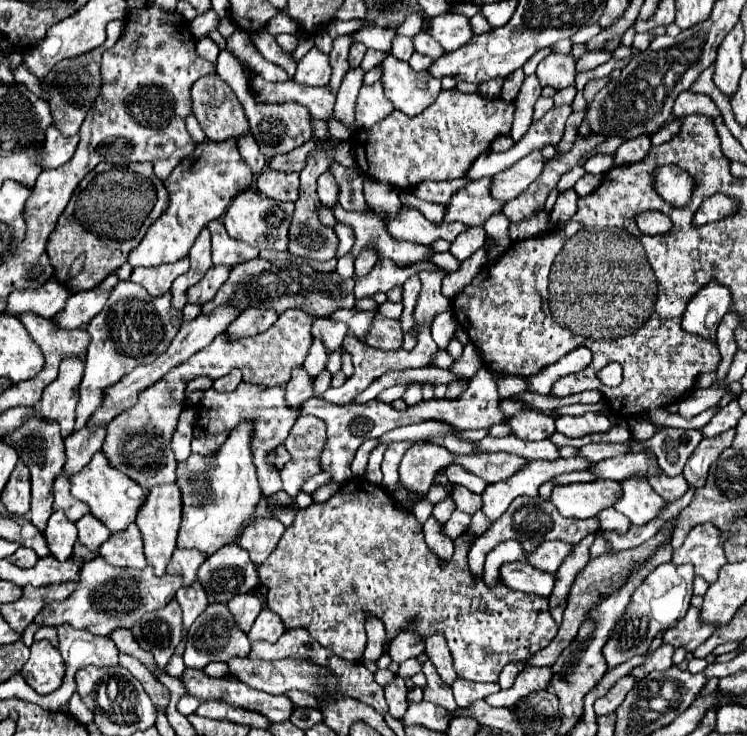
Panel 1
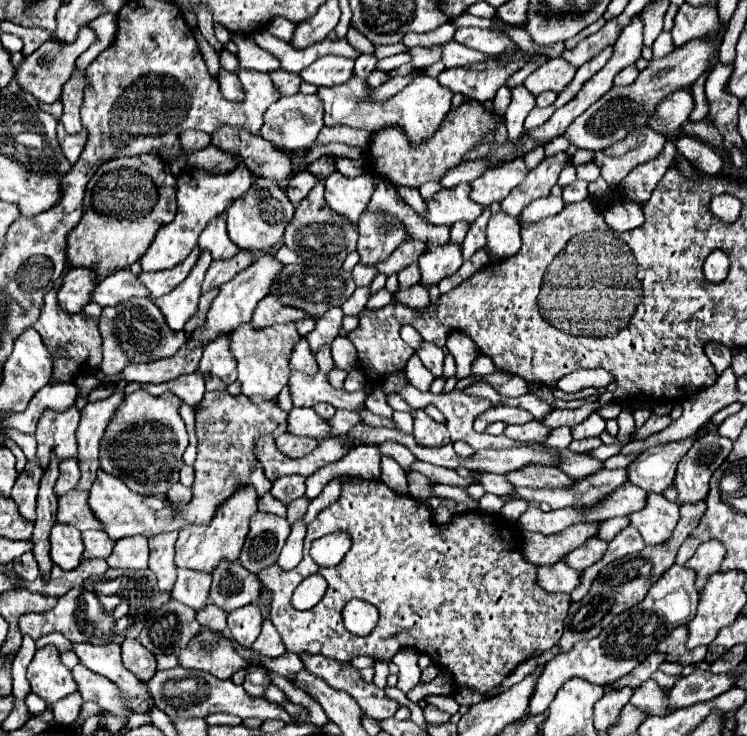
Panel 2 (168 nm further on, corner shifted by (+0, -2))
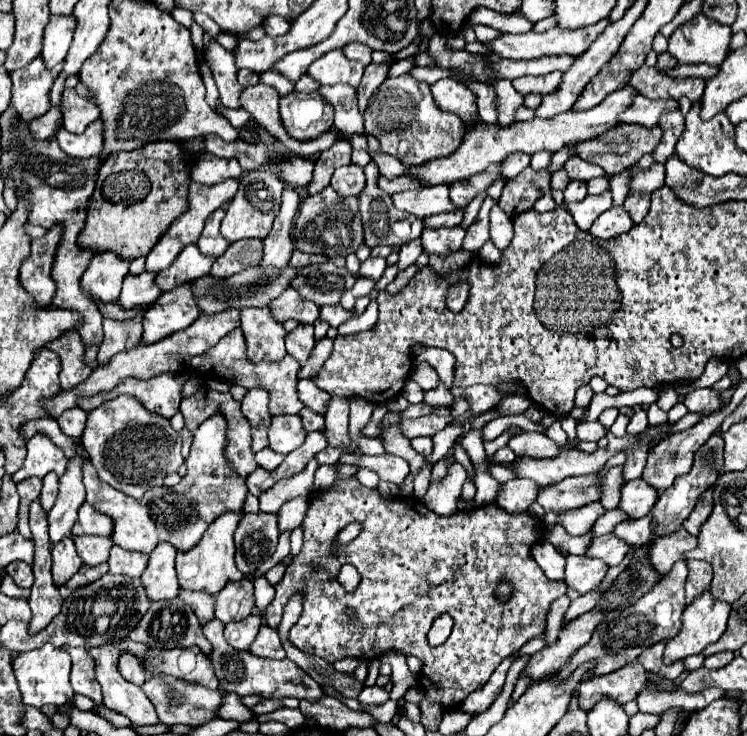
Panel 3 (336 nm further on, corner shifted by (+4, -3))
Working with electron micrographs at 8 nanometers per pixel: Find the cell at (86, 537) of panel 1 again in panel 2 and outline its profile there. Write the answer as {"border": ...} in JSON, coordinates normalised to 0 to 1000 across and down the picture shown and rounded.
{"border":[[[112,721],[110,735],[112,735],[112,760],[123,760],[123,757],[142,760],[153,743],[153,735],[145,732],[139,721]]]}

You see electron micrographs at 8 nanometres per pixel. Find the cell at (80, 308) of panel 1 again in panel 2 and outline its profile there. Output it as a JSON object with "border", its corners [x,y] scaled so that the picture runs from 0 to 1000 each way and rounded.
{"border":[[[163,365],[139,382],[129,387],[129,393],[120,401],[123,412],[131,412],[134,417],[155,414],[161,409],[171,409],[177,404],[198,404],[198,393],[177,374],[171,365]]]}

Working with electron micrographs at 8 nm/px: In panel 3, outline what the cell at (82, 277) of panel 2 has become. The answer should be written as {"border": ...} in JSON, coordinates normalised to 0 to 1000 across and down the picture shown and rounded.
{"border":[[[131,342],[110,375],[110,391],[120,402],[134,402],[134,408],[155,408],[171,375],[171,361],[174,353],[161,351],[155,342]]]}

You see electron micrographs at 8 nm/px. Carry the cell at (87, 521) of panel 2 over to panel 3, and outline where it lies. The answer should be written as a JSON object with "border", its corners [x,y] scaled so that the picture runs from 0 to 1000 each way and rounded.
{"border":[[[118,682],[107,688],[104,707],[96,717],[96,728],[150,728],[150,704],[145,698],[137,698],[134,693],[123,690]]]}

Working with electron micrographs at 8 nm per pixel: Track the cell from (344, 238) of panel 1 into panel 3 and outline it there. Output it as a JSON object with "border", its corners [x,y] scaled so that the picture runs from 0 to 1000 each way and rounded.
{"border":[[[477,223],[469,226],[455,226],[447,239],[442,253],[455,261],[455,266],[477,266],[487,258],[490,253],[490,242],[487,242],[487,231],[479,228]]]}

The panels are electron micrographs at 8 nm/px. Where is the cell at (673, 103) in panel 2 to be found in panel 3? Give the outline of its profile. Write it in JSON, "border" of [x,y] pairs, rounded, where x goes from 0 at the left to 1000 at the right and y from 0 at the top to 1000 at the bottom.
{"border":[[[849,130],[846,141],[835,149],[835,155],[830,158],[833,166],[841,168],[862,168],[865,174],[881,171],[881,160],[889,152],[900,152],[900,147],[905,147],[905,136],[867,136],[862,130]]]}

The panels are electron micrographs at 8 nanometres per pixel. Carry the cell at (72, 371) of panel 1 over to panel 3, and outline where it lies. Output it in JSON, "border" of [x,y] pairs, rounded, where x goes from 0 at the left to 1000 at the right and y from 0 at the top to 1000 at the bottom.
{"border":[[[48,590],[37,598],[37,620],[32,625],[32,633],[16,647],[16,655],[29,655],[40,647],[59,649],[64,641],[75,641],[83,647],[88,641],[91,625],[86,622],[86,614],[80,609],[72,609],[72,603],[62,595]]]}

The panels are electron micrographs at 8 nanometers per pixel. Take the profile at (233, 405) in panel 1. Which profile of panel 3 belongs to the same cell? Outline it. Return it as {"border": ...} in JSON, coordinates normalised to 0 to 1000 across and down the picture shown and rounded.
{"border":[[[295,563],[278,568],[262,587],[260,601],[252,617],[252,644],[233,660],[212,660],[198,666],[187,679],[163,671],[153,666],[150,660],[139,658],[126,633],[120,630],[118,620],[107,611],[107,595],[94,595],[83,587],[75,587],[75,571],[54,568],[43,576],[32,576],[29,582],[35,595],[43,595],[46,590],[62,590],[86,617],[102,617],[112,620],[112,663],[115,663],[115,682],[123,685],[129,693],[145,698],[153,704],[153,726],[150,736],[158,739],[166,747],[177,750],[193,750],[201,753],[209,739],[228,736],[238,750],[252,750],[257,742],[265,739],[276,717],[300,696],[321,696],[327,677],[332,671],[332,663],[327,663],[327,649],[313,647],[313,641],[305,636],[305,628],[300,625],[300,603],[303,603],[303,573]]]}

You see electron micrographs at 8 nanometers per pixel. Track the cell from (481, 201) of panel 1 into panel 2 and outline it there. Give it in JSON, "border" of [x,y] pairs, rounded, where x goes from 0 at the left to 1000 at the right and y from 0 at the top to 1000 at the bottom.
{"border":[[[616,249],[605,257],[594,257],[584,262],[573,273],[573,295],[581,306],[605,306],[610,300],[635,303],[645,292],[648,281],[629,270],[629,251]]]}

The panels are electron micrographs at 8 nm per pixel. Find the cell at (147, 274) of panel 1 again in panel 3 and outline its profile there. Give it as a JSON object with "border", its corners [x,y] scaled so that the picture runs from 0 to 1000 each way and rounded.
{"border":[[[262,332],[249,334],[241,348],[230,356],[228,364],[217,367],[209,375],[209,386],[214,389],[217,397],[233,394],[249,383],[257,383],[268,375],[276,375],[286,359],[284,348],[273,348]]]}

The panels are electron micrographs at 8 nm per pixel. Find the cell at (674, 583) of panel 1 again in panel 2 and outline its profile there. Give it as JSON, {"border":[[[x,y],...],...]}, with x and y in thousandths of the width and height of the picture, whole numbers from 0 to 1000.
{"border":[[[900,768],[881,789],[873,792],[862,817],[849,822],[846,827],[822,838],[822,844],[806,855],[806,860],[790,871],[771,874],[760,887],[744,890],[726,906],[726,914],[718,925],[718,936],[710,947],[707,971],[723,971],[734,963],[747,936],[763,920],[787,923],[795,931],[819,931],[825,923],[841,917],[854,901],[859,901],[884,868],[889,868],[908,849],[918,849],[932,833],[934,803],[932,803],[932,779],[913,768]]]}

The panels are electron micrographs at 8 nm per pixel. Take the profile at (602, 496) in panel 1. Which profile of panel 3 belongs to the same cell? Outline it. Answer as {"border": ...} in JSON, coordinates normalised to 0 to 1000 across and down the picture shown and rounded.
{"border":[[[851,649],[835,658],[833,679],[827,690],[846,704],[859,704],[873,693],[873,685],[878,685],[878,679],[881,679],[881,668],[859,649]]]}

